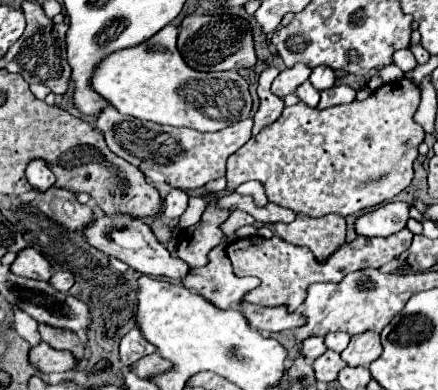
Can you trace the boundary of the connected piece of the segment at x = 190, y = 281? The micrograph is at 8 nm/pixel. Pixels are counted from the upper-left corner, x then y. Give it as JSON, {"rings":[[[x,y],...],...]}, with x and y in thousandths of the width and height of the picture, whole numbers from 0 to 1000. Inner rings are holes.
{"rings":[[[498,626],[475,651],[475,677],[438,687],[416,728],[466,759],[493,790],[530,790],[557,774],[562,749],[589,733],[589,713],[543,713],[516,656],[516,626]]]}

